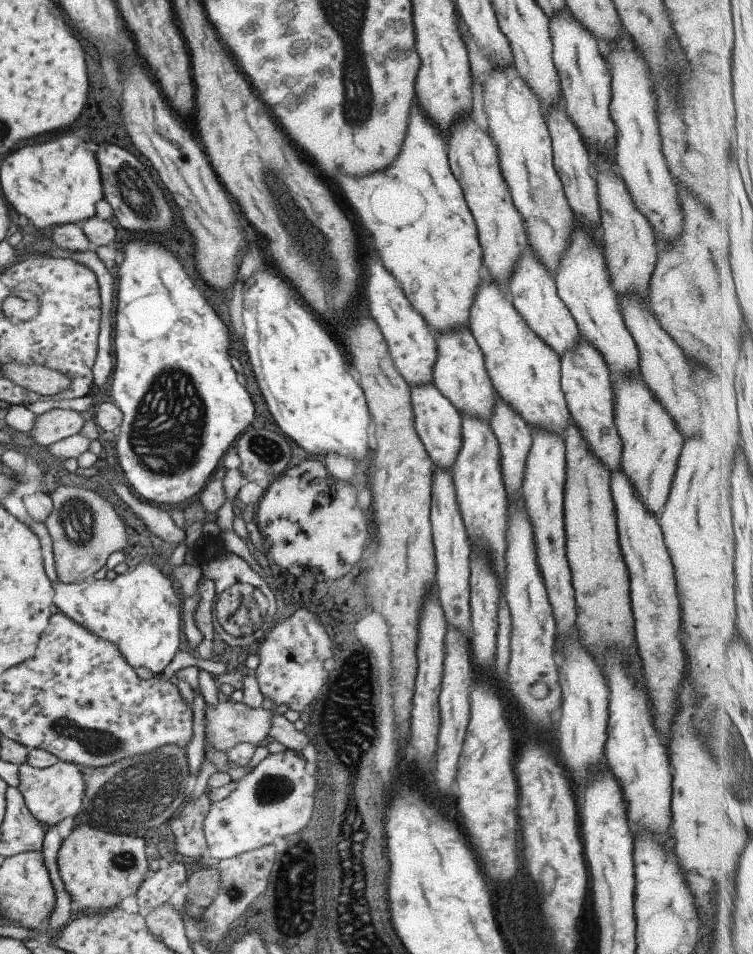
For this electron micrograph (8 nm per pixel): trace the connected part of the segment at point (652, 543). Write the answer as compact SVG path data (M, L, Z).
M613 470L611 474L609 474L609 486L611 486L611 498L613 498L613 504L615 504L615 514L617 514L617 538L619 540L618 545L621 548L621 554L623 554L623 560L625 560L625 566L627 566L627 572L629 572L629 590L631 590L631 612L633 612L633 620L635 620L635 646L637 646L637 652L639 652L639 658L641 658L641 664L643 664L643 670L645 670L645 680L647 680L647 684L649 684L649 702L651 702L651 710L653 710L653 728L655 728L655 732L657 732L657 736L659 736L659 740L663 740L665 742L665 747L667 746L667 742L669 742L669 720L671 720L671 716L675 714L675 710L673 710L673 694L675 694L675 690L677 690L677 682L679 682L679 678L681 678L681 650L679 650L679 642L677 642L677 626L679 626L679 604L677 604L677 596L675 596L675 582L673 582L673 566L671 566L671 560L669 560L669 556L667 556L667 550L665 550L665 544L663 544L663 536L661 536L661 530L659 530L659 524L657 524L657 520L653 518L653 514L651 512L647 512L647 508L641 504L641 500L639 500L639 496L637 496L637 492L635 492L635 488L633 488L633 484L631 484L631 480L619 470Z

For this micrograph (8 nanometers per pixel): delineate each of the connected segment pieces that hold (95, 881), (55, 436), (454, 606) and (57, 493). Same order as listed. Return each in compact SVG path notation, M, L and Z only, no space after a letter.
M79 824L72 828L70 833L60 842L56 855L56 865L63 888L69 894L70 900L79 904L80 914L101 914L107 910L113 910L123 898L133 896L139 888L139 884L145 878L149 859L144 852L143 839L130 836L111 834L88 824Z
M50 409L35 416L33 428L27 432L33 443L47 448L68 436L77 434L86 419L86 414L65 409Z
M445 468L432 469L432 490L429 512L431 534L433 542L433 554L435 561L435 586L439 594L439 604L443 608L443 614L447 622L461 632L469 624L469 573L470 573L470 550L465 526L455 502L455 488L450 472Z
M77 485L55 486L50 493L51 512L43 524L51 539L54 570L60 583L75 584L93 577L104 566L111 552L121 551L127 542L125 524L113 510L113 506L85 488Z

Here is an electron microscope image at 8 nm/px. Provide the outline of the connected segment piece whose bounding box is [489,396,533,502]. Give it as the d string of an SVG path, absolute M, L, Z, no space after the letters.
M496 396L491 412L489 425L497 446L499 446L499 468L501 468L501 478L503 479L503 488L505 491L506 501L517 500L520 498L521 486L523 486L523 468L525 468L525 458L533 442L531 429L521 420L517 412L511 412L511 408Z

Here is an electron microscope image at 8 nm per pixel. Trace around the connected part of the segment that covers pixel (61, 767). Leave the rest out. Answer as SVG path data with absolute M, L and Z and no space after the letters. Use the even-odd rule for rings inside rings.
M61 761L47 768L35 768L27 763L18 766L17 790L30 816L33 816L44 828L59 824L67 816L73 818L80 812L85 790L85 780L83 780L80 769L78 765Z

